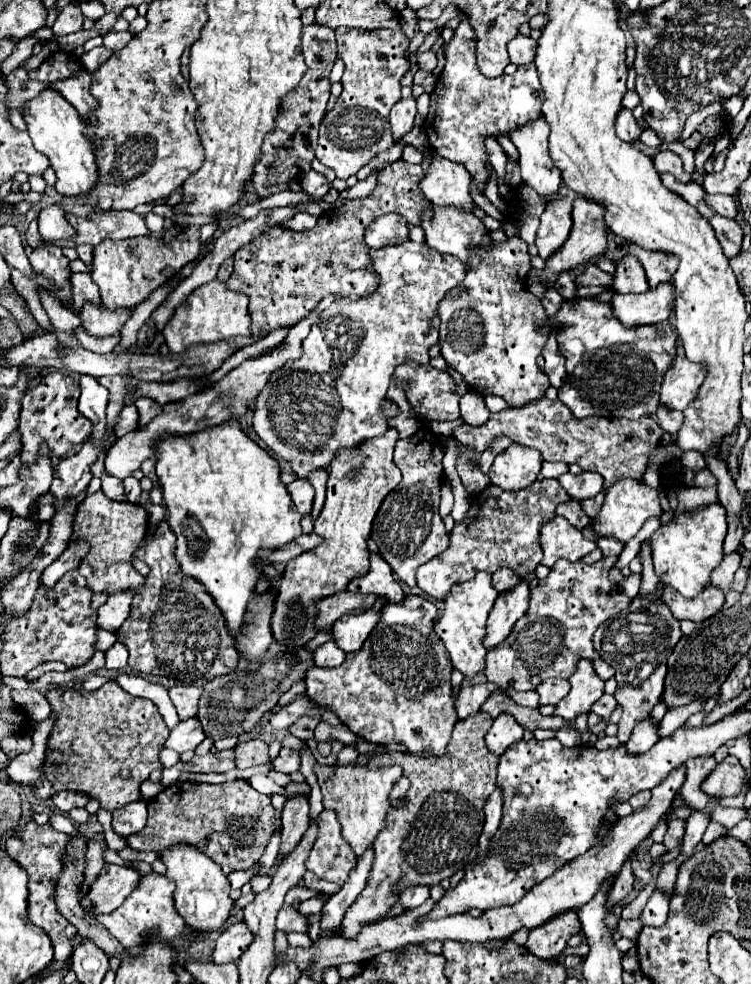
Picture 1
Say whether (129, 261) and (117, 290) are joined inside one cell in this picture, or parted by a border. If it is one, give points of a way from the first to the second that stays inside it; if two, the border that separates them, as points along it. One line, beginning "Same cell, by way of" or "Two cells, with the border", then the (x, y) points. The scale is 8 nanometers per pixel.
Same cell, by way of (121, 276)

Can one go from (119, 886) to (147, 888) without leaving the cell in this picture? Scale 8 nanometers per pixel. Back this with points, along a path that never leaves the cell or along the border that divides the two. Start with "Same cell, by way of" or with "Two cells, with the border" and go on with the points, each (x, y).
Two cells, with the border (111, 913), (117, 911), (118, 907), (121, 907), (122, 903), (126, 900), (126, 897), (131, 892), (134, 892), (134, 889), (140, 882), (141, 875)

